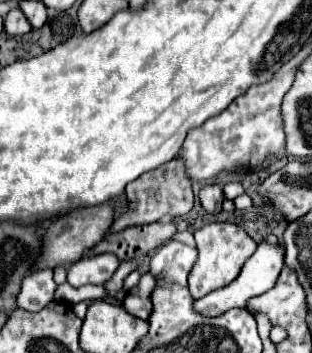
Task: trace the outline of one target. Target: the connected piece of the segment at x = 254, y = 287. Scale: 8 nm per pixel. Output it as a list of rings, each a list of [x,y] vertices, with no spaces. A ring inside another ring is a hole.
[[[263,241],[257,247],[257,251],[245,261],[239,277],[233,283],[229,283],[227,287],[221,287],[221,289],[217,289],[217,291],[201,297],[199,301],[195,301],[195,307],[197,307],[197,311],[201,311],[201,315],[209,315],[209,317],[221,315],[221,313],[225,313],[225,309],[247,307],[247,303],[249,303],[251,297],[257,297],[257,295],[269,291],[275,285],[281,269],[283,269],[283,249],[281,249],[281,245],[267,245]]]

